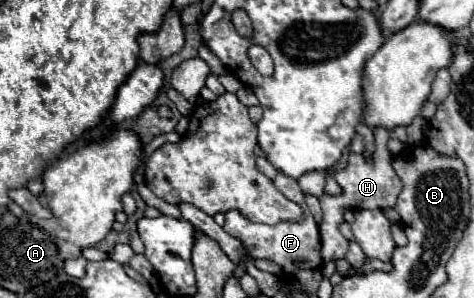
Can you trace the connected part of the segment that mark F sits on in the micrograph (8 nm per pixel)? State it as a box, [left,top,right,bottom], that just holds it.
[223,173,321,281]

